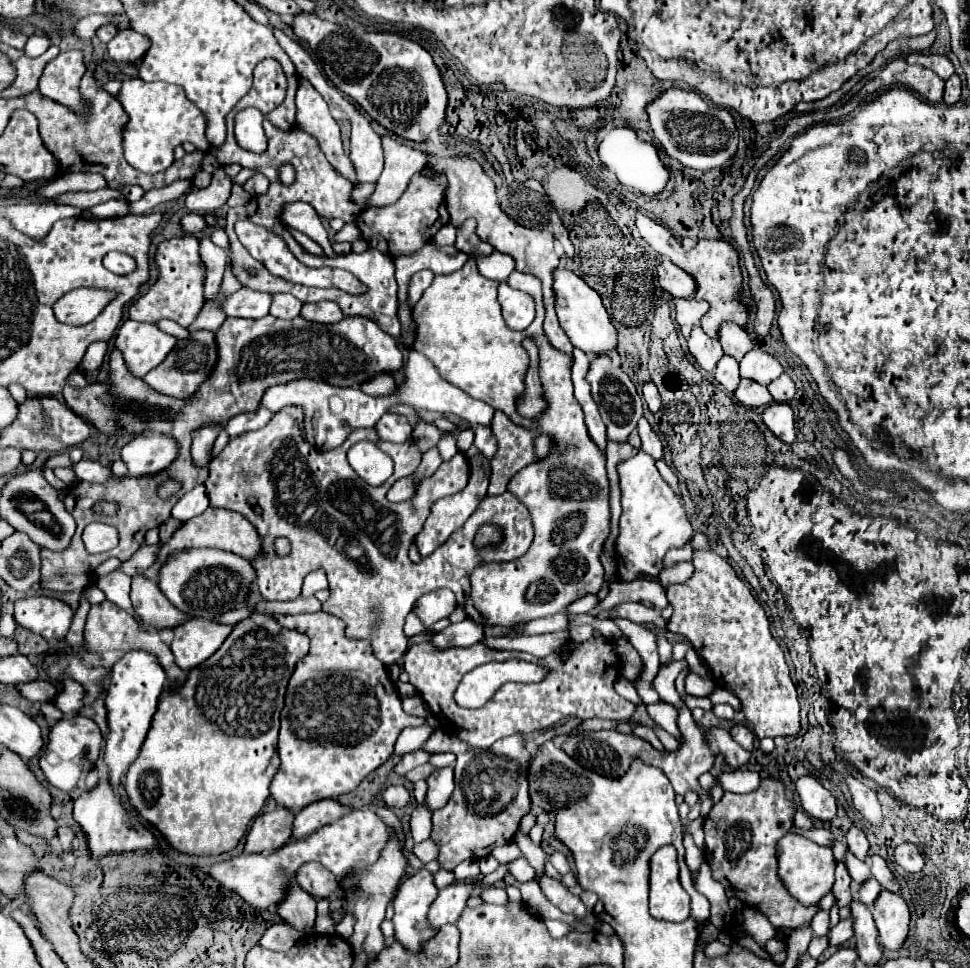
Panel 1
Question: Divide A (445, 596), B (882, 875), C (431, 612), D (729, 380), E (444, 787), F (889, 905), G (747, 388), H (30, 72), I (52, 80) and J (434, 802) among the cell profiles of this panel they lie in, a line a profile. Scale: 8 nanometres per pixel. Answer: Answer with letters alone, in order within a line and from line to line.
A C
B
D
E J
F
G
H
I

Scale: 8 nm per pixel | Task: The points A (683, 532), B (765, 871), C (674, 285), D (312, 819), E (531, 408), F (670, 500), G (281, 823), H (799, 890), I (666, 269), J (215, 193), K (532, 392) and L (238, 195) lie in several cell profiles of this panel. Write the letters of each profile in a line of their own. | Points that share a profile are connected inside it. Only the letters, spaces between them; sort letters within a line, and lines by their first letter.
A F
B
C I
D
E K
G
H
J
L

